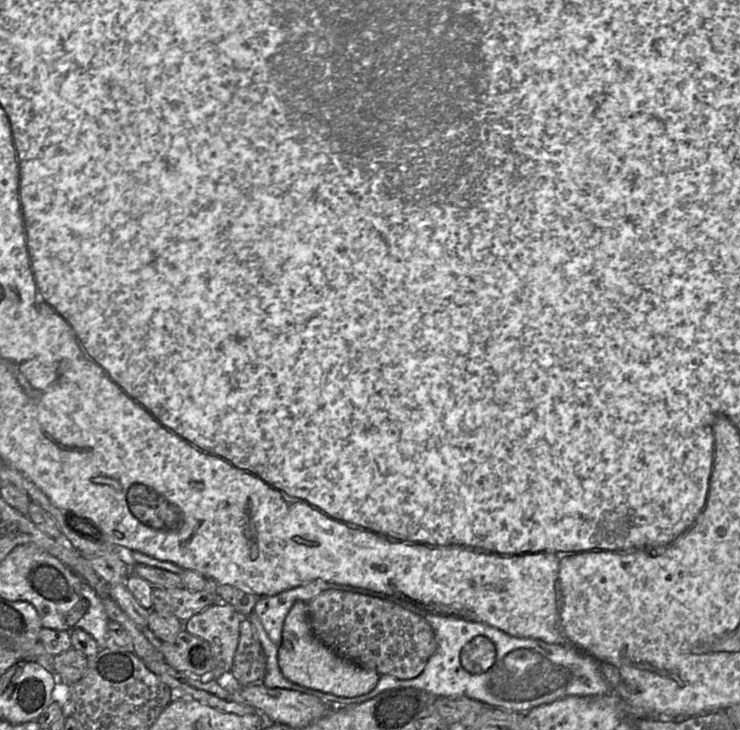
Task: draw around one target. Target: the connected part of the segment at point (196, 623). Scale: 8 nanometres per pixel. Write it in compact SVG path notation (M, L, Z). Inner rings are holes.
M219 601L184 622L184 629L187 632L206 640L210 644L214 657L214 668L209 676L211 680L231 671L239 643L240 623L244 618L233 606Z

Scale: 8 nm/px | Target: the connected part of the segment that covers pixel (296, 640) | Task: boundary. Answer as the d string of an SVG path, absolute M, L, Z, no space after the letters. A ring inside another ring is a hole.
M304 601L296 602L284 620L277 661L282 674L289 681L339 697L367 694L375 688L380 677L374 670L358 665L324 645L312 630L308 602Z

